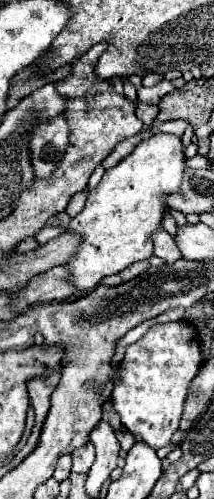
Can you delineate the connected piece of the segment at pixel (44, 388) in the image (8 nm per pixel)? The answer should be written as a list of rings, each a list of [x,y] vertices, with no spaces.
[[[46,374],[46,378],[34,378],[28,382],[28,392],[30,392],[30,402],[36,414],[36,424],[34,424],[34,432],[30,434],[24,452],[20,452],[20,462],[34,450],[34,446],[38,446],[38,438],[40,438],[40,430],[42,430],[42,422],[46,420],[46,414],[50,410],[50,394],[54,392],[54,388],[60,382],[60,374]]]

